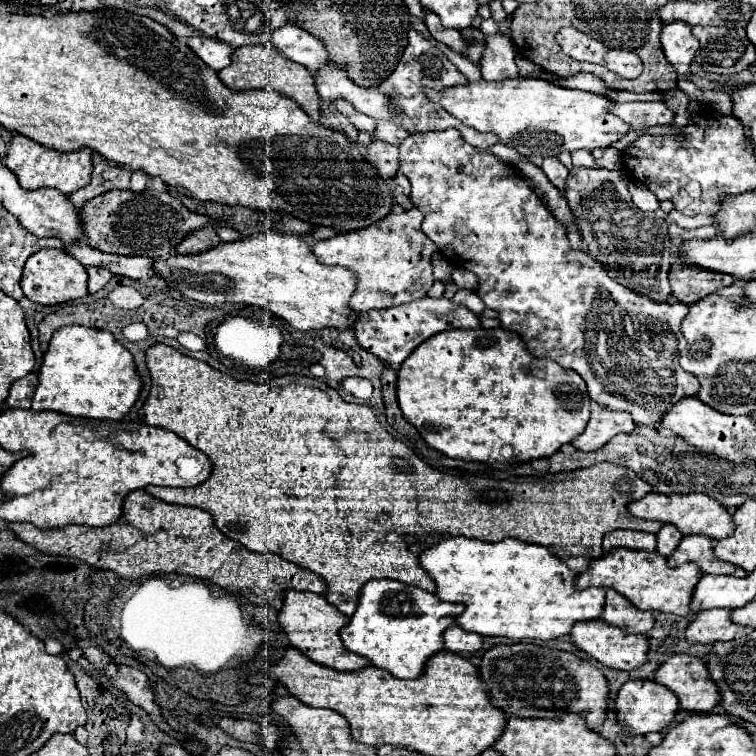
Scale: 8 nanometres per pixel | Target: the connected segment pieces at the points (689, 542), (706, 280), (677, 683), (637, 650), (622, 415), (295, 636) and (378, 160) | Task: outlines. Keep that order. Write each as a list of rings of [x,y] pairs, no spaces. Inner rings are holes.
[[[688,535],[680,541],[678,549],[672,553],[672,557],[668,557],[668,565],[670,567],[680,567],[684,563],[696,563],[704,569],[704,573],[712,573],[712,575],[734,575],[734,577],[744,577],[746,571],[720,561],[714,555],[712,549],[712,539],[706,535]]]
[[[676,257],[668,279],[672,293],[686,305],[692,305],[704,299],[706,295],[712,295],[734,283],[730,275],[720,275],[714,271],[696,271],[696,267],[684,267],[684,263],[680,263],[680,257]]]
[[[670,655],[654,675],[654,681],[674,691],[686,711],[708,713],[720,703],[720,691],[712,681],[706,663],[692,655]]]
[[[596,619],[592,623],[576,623],[570,637],[572,637],[572,641],[576,643],[578,649],[588,653],[590,657],[600,661],[602,665],[612,667],[612,669],[622,669],[622,671],[632,671],[632,669],[642,667],[646,663],[646,655],[648,655],[648,647],[650,647],[646,635],[628,633],[628,631],[624,631],[620,627],[608,625],[602,619]]]
[[[592,403],[590,421],[584,433],[572,441],[572,445],[580,451],[596,451],[604,447],[618,433],[632,433],[634,421],[628,411],[614,411],[600,403]]]
[[[286,591],[284,593],[284,607],[278,615],[280,627],[286,631],[292,647],[302,651],[308,659],[312,659],[318,665],[336,669],[336,671],[356,671],[362,667],[368,667],[370,661],[362,655],[356,655],[344,647],[342,653],[342,639],[340,639],[340,629],[348,625],[348,617],[340,613],[332,603],[326,601],[326,597],[316,595],[316,593],[306,593],[306,591]]]
[[[374,141],[366,149],[366,159],[376,165],[380,177],[394,177],[398,173],[398,147],[382,141]]]

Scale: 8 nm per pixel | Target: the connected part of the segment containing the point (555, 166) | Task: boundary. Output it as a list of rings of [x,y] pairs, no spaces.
[[[546,157],[542,163],[542,171],[548,177],[548,181],[560,189],[560,193],[564,193],[564,181],[568,177],[568,169],[556,159],[556,157]]]

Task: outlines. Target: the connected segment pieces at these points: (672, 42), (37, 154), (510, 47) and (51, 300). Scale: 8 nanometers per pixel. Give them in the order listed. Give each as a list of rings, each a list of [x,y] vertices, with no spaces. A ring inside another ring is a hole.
[[[668,23],[662,25],[660,43],[666,59],[676,67],[678,75],[690,73],[690,63],[698,49],[698,39],[690,33],[686,23]]]
[[[16,133],[8,147],[6,167],[18,177],[20,185],[28,191],[34,191],[40,187],[52,187],[52,189],[62,191],[64,195],[70,195],[90,183],[90,175],[92,175],[90,157],[92,157],[92,151],[88,151],[88,149],[80,149],[76,153],[60,153],[60,151],[38,145],[36,141]]]
[[[486,35],[486,49],[480,59],[480,71],[486,81],[514,79],[518,77],[518,67],[514,63],[516,45],[504,35]]]
[[[42,249],[30,255],[24,265],[20,287],[24,295],[38,305],[56,305],[56,303],[66,303],[66,301],[88,295],[86,269],[82,267],[82,263],[76,263],[76,259],[64,253],[64,249]]]

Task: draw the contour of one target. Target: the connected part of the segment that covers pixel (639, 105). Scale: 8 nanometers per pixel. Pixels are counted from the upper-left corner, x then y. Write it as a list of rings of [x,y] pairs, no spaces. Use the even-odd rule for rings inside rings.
[[[632,101],[632,103],[614,105],[610,111],[616,113],[624,123],[630,123],[634,131],[644,131],[654,125],[668,125],[674,119],[674,113],[662,101],[652,101],[652,103]]]

